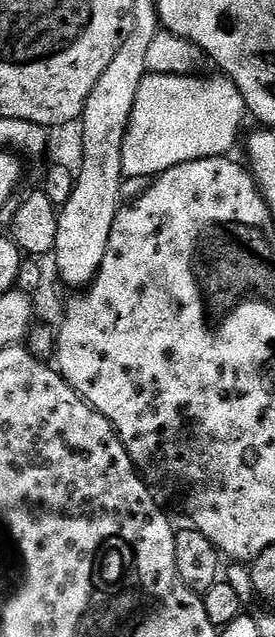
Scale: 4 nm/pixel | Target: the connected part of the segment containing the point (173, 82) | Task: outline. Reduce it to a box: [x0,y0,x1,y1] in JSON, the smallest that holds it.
[123,72,248,179]

